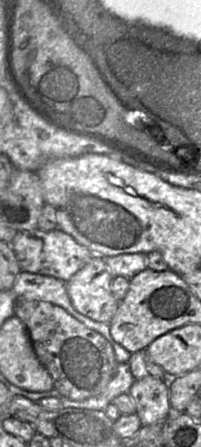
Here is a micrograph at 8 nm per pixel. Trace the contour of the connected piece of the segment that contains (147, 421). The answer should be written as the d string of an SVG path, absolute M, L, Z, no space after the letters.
M151 376L135 380L128 393L142 426L164 422L173 414L169 400L169 382Z

